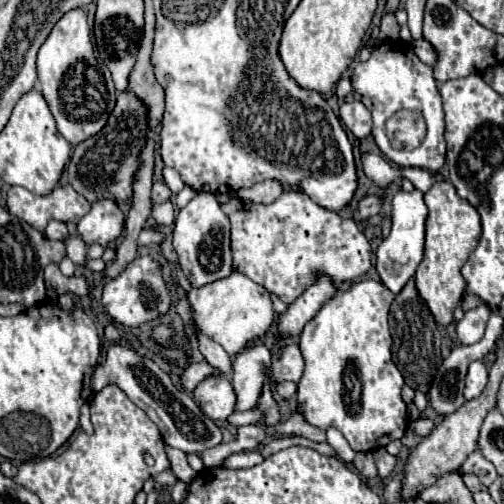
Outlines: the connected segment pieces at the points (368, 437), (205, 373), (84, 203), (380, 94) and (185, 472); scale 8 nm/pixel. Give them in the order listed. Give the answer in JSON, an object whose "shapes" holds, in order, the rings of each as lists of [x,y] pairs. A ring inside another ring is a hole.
{"shapes":[[[[381,281],[351,283],[347,291],[323,303],[299,335],[305,371],[297,385],[297,411],[319,429],[337,427],[353,451],[375,451],[407,431],[407,407],[401,399],[405,381],[391,359],[389,307],[393,299],[395,295]]],[[[201,361],[201,363],[193,363],[187,371],[183,371],[181,381],[187,391],[193,391],[203,379],[213,377],[213,375],[223,375],[223,373],[219,369],[215,369],[213,365],[209,365],[207,361]]],[[[59,185],[47,197],[35,197],[23,187],[11,187],[7,191],[7,209],[11,215],[23,219],[31,227],[45,231],[51,219],[77,223],[89,213],[91,205],[83,195],[71,189],[71,185]]],[[[381,43],[371,51],[371,57],[365,63],[355,63],[351,73],[351,83],[355,93],[361,97],[369,97],[373,103],[371,115],[373,115],[373,139],[379,145],[379,149],[397,165],[401,167],[419,167],[427,169],[431,173],[437,173],[445,163],[445,139],[443,139],[443,107],[439,97],[439,87],[433,77],[433,69],[429,65],[423,65],[419,57],[413,53],[409,43]],[[399,109],[415,109],[423,115],[427,123],[427,137],[425,141],[413,149],[413,151],[397,151],[391,147],[387,135],[385,135],[385,121]]],[[[165,447],[165,451],[167,451],[167,457],[169,457],[169,461],[171,461],[171,471],[173,471],[183,483],[189,485],[189,483],[197,477],[197,473],[189,467],[185,453],[179,451],[179,449],[171,449],[171,447]]]]}

